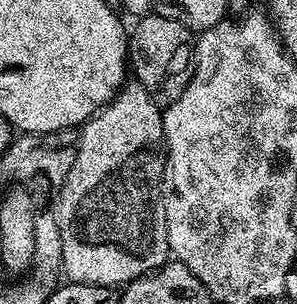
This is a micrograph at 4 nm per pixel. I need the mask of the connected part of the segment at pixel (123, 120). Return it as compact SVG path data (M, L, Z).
M131 79L116 93L107 106L100 109L94 117L90 117L78 130L79 144L75 147L73 167L69 167L69 175L63 180L63 185L57 194L59 202L53 205L57 227L61 231L61 259L63 260L62 272L68 282L76 285L109 285L112 287L125 287L129 282L139 277L155 272L156 269L166 265L169 260L167 247L167 224L165 223L165 211L163 210L163 198L165 196L165 146L163 143L163 115L160 106L141 87L138 81Z

